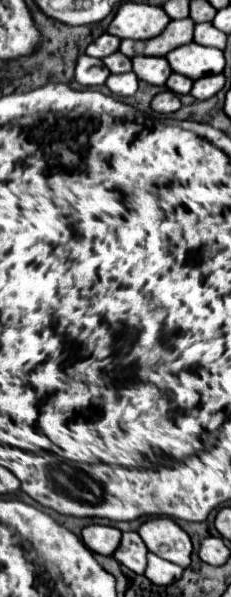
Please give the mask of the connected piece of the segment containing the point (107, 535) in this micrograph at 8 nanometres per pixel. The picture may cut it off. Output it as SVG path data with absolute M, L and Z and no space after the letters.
M100 524L86 526L82 530L82 542L84 542L84 546L90 548L92 552L104 554L104 556L110 556L118 548L120 536L122 536L120 530L116 530L112 526L100 526Z

